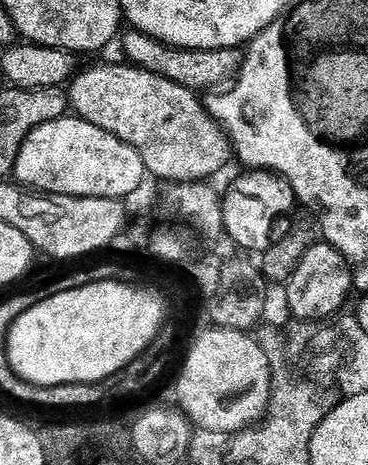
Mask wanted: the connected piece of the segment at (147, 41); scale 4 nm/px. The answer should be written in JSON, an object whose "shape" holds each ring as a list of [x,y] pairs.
{"shape":[[[132,29],[126,30],[124,35],[125,55],[129,58],[126,60],[132,66],[142,67],[152,75],[158,75],[167,81],[175,81],[175,85],[183,85],[188,91],[198,93],[209,93],[214,89],[224,88],[230,81],[236,80],[247,58],[246,52],[241,47],[187,49],[186,47],[168,47],[163,41],[150,35],[142,35],[141,32]]]}

